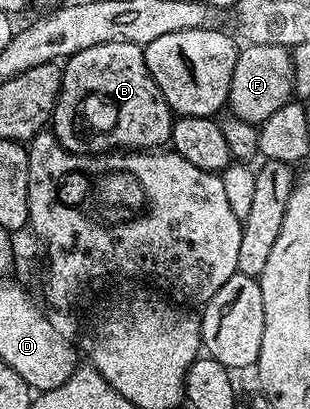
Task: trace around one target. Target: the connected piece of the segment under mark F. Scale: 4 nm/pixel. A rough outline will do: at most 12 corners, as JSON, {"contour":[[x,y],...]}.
{"contour":[[246,44],[228,108],[259,126],[294,96],[284,46]]}

